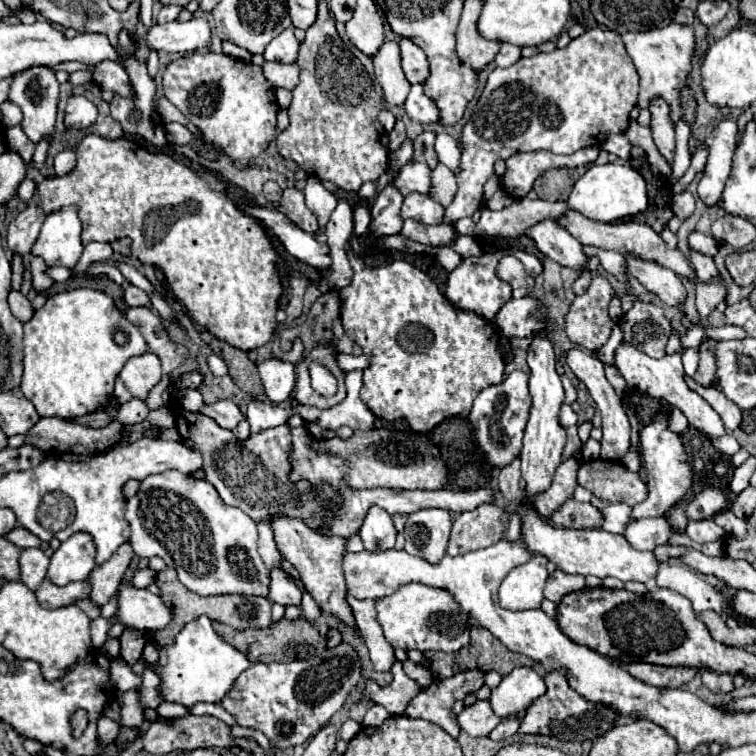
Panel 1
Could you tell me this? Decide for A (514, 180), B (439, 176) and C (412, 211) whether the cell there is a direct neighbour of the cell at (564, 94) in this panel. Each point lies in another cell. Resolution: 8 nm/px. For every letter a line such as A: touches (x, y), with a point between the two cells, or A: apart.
A: touches (552, 151)
B: touches (456, 189)
C: touches (444, 216)

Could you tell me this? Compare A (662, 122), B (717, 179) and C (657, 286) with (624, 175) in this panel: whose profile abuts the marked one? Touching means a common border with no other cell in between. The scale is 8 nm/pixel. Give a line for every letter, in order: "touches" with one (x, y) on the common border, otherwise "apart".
A: apart
B: apart
C: apart

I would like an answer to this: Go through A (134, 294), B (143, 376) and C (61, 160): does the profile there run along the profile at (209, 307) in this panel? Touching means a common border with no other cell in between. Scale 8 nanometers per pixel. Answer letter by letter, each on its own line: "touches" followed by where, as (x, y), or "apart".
A: apart
B: apart
C: touches (73, 168)

